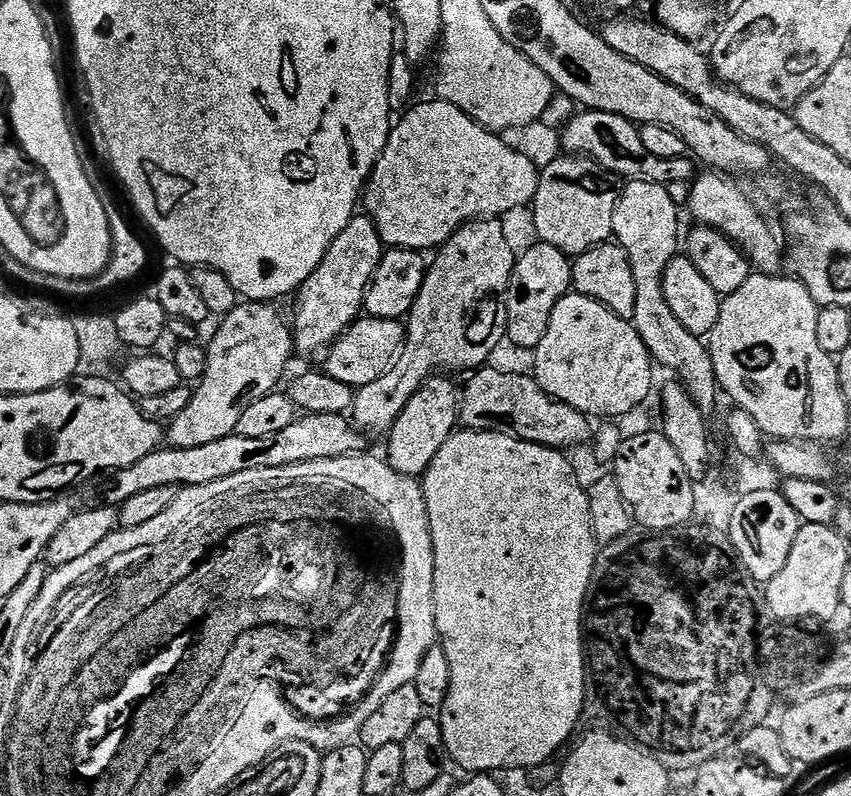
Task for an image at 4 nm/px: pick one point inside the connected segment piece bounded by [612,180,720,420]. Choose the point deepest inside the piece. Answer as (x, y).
(646, 222)

